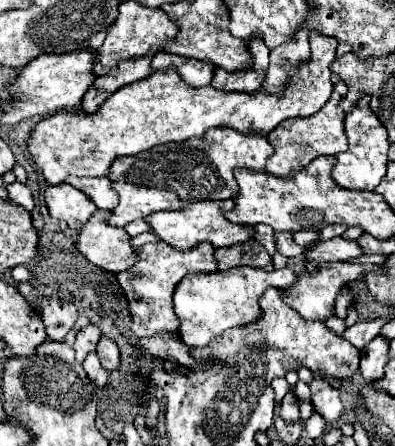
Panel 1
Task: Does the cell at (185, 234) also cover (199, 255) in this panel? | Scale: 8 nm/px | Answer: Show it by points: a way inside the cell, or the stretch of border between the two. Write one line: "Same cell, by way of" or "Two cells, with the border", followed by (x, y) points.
Two cells, with the border (160, 241), (167, 242), (170, 246), (183, 251), (191, 250), (194, 246), (201, 243), (210, 243), (215, 248)

